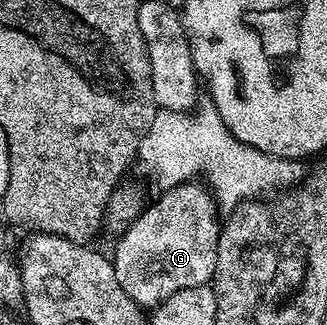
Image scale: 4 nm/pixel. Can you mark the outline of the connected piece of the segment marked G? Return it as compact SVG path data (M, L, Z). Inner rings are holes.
M189 181L180 183L176 187L169 187L163 192L161 199L156 199L152 204L145 206L141 210L140 216L128 226L123 235L115 240L116 252L111 252L110 258L114 265L114 273L118 277L118 285L122 285L122 289L126 289L126 297L130 297L142 309L155 309L160 306L162 301L166 301L166 297L170 297L174 293L178 293L182 289L190 289L191 287L202 287L211 284L212 274L214 273L214 265L218 265L218 237L220 236L220 228L222 226L221 216L218 214L218 208L215 198L207 186L200 181Z

